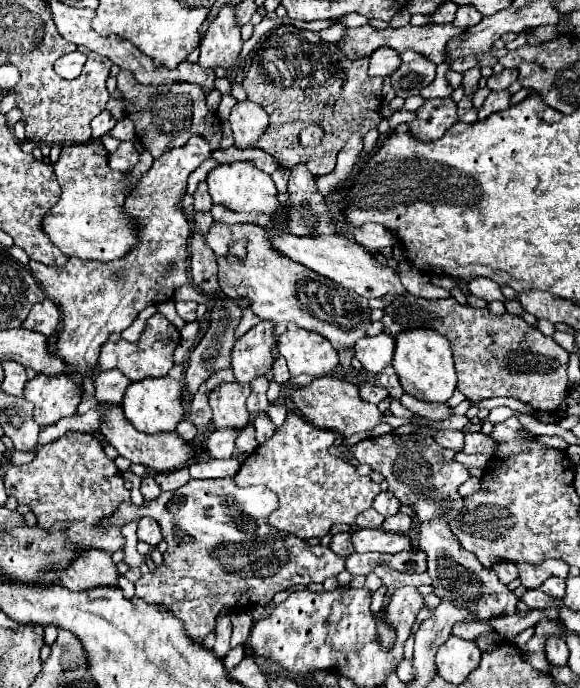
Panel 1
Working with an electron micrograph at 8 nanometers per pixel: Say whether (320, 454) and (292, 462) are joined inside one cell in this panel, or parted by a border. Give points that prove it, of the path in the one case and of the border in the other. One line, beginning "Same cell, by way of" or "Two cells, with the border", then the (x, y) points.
Same cell, by way of (307, 462)

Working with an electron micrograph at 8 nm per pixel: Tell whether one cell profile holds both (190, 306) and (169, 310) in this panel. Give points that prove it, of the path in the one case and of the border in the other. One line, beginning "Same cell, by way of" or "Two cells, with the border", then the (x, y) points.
Two cells, with the border (176, 302), (176, 311), (178, 311), (178, 315), (180, 315), (180, 317), (182, 317), (182, 319), (184, 319), (184, 321), (187, 322)

